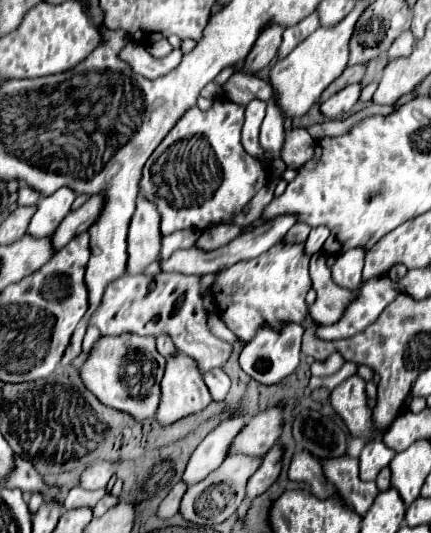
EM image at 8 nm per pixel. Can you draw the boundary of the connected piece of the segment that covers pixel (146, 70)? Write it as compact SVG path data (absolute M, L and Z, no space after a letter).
M129 43L121 53L119 57L123 61L127 61L135 73L143 75L145 79L159 79L163 75L167 75L169 71L173 71L179 63L181 63L181 57L183 53L179 49L175 49L173 53L169 53L167 57L163 59L155 59L147 53L147 49L139 43Z

